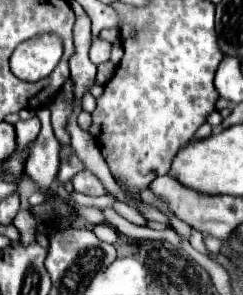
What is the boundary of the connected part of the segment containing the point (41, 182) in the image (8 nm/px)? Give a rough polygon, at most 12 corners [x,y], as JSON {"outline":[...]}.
{"outline":[[40,108],[42,130],[26,160],[26,174],[50,188],[60,170],[60,142],[50,110]]}

